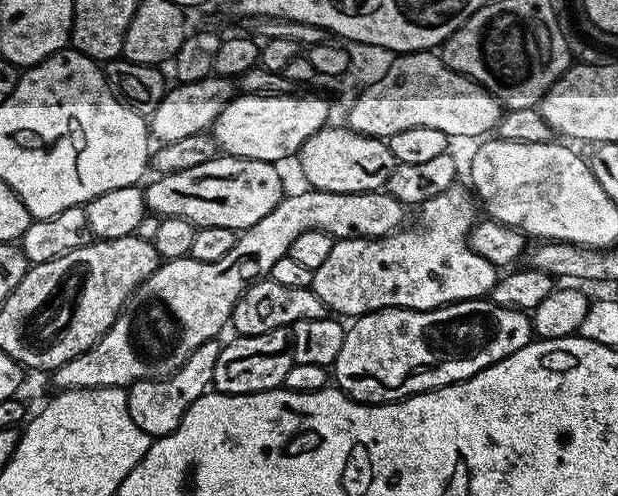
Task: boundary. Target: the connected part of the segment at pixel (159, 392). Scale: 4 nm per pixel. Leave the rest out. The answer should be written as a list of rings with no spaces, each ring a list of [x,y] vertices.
[[[214,339],[207,343],[199,343],[191,355],[170,375],[159,379],[139,379],[125,389],[127,395],[127,411],[131,411],[131,420],[139,426],[150,439],[171,435],[179,427],[183,415],[187,415],[187,407],[195,403],[202,395],[210,392],[215,371],[215,359],[219,359],[222,342]]]

